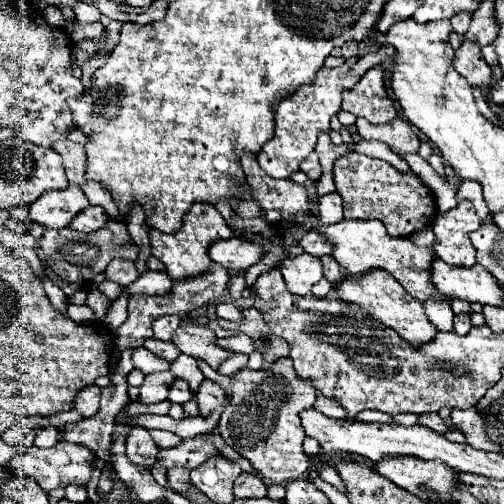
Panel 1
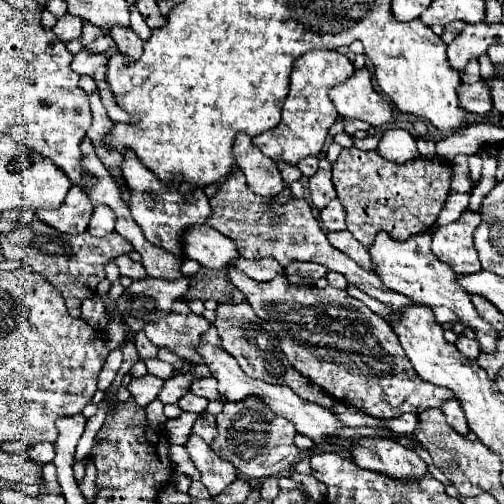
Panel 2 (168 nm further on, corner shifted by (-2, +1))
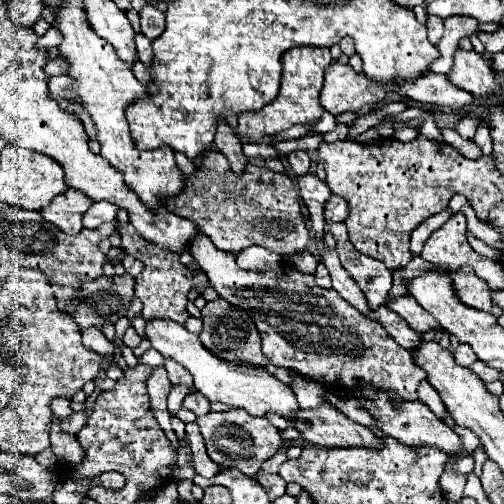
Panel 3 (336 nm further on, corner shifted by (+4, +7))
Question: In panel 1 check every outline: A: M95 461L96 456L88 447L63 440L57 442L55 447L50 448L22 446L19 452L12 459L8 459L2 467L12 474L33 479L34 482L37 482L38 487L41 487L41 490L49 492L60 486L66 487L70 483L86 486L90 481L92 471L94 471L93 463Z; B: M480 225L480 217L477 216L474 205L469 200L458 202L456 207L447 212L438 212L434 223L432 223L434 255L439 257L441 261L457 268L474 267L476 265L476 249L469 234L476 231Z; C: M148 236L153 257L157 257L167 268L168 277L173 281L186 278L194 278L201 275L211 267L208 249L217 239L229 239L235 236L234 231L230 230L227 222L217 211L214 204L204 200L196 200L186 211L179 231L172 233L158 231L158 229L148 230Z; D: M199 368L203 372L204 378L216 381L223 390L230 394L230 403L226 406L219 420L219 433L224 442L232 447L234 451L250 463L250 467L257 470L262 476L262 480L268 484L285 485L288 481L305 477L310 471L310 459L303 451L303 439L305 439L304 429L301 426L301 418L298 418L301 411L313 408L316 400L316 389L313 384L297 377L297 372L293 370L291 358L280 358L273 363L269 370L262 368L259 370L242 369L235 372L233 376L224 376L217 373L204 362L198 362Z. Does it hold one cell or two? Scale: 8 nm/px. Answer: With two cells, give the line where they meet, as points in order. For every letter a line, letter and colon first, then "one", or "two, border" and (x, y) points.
A: one
B: one
C: one
D: one

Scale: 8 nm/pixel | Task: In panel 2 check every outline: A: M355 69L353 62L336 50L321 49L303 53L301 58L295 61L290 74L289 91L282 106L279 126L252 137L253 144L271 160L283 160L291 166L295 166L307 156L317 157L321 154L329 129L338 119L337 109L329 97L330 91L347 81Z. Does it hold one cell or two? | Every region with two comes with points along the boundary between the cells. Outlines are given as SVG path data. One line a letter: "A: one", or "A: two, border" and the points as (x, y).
A: one

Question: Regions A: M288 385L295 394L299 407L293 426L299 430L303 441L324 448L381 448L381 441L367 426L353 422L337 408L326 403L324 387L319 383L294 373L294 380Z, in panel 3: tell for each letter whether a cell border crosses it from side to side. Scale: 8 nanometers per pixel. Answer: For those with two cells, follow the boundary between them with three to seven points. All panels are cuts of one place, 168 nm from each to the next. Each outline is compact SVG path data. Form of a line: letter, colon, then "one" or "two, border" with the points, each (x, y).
A: two, border (326, 403), (321, 403), (315, 407), (299, 408)

